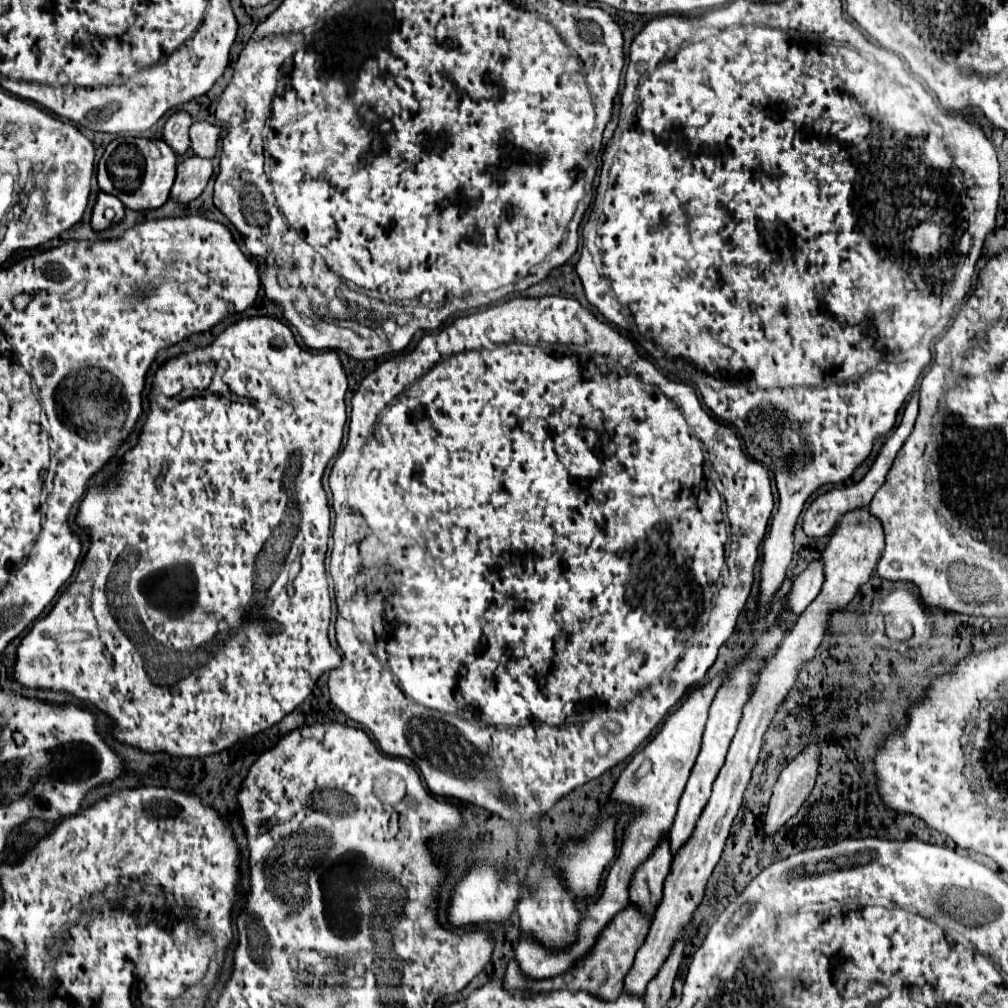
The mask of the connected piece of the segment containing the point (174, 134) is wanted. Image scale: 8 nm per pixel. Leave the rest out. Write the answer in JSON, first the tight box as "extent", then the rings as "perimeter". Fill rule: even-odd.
{"extent":[163,111,193,153],"perimeter":[[[175,111],[163,129],[163,139],[175,153],[185,153],[189,149],[189,127],[193,119],[187,111]]]}

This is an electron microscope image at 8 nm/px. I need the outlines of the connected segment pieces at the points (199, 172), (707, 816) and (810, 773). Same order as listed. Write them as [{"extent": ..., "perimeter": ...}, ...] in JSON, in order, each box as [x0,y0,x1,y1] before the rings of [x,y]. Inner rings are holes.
[{"extent":[171,155,213,203],"perimeter":[[[197,155],[185,157],[177,163],[177,179],[171,189],[171,197],[181,203],[189,203],[201,195],[207,181],[211,179],[213,167],[211,159],[201,159]]]},{"extent":[625,505,885,995],"perimeter":[[[869,505],[853,509],[853,511],[843,515],[841,525],[833,533],[827,549],[823,551],[823,561],[825,561],[823,589],[817,595],[817,599],[807,607],[807,611],[799,615],[795,627],[787,633],[787,637],[783,639],[777,653],[767,661],[765,669],[761,671],[759,683],[757,683],[751,699],[747,701],[745,709],[743,709],[743,719],[741,719],[739,729],[731,741],[725,765],[721,767],[721,771],[713,783],[711,799],[705,805],[701,817],[697,819],[693,835],[687,839],[687,843],[673,857],[673,865],[671,865],[671,871],[669,871],[669,875],[665,879],[665,887],[663,887],[663,899],[657,907],[649,937],[645,939],[643,947],[637,951],[633,969],[625,977],[627,991],[639,993],[639,995],[645,991],[649,979],[659,971],[665,955],[669,955],[669,945],[673,945],[677,941],[677,935],[681,935],[683,925],[689,923],[691,913],[699,907],[699,903],[703,899],[705,883],[707,883],[713,867],[717,865],[717,861],[721,857],[725,839],[729,835],[729,827],[731,827],[731,823],[741,807],[743,791],[751,779],[753,767],[757,765],[759,751],[763,745],[763,735],[765,735],[767,727],[771,725],[779,705],[785,701],[789,689],[795,685],[801,667],[815,657],[817,647],[821,645],[821,641],[827,633],[829,617],[835,611],[841,611],[847,603],[851,603],[851,599],[859,593],[859,589],[869,581],[871,573],[875,571],[877,563],[881,559],[883,547],[885,547],[883,527],[881,527],[881,521],[871,513]]]},{"extent":[765,743,819,835],"perimeter":[[[809,743],[779,775],[773,795],[769,801],[769,811],[765,817],[765,833],[773,835],[787,819],[791,819],[801,805],[809,799],[819,769],[819,745]]]}]

